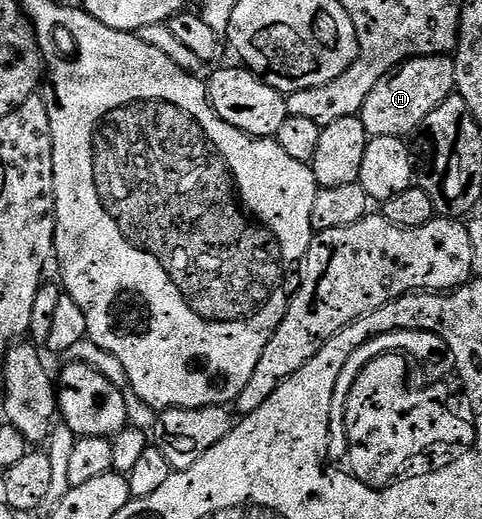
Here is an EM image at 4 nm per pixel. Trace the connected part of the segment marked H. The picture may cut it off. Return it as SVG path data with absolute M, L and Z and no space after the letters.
M430 53L425 57L410 57L401 61L392 72L388 73L374 87L366 101L362 103L358 114L369 138L398 137L407 138L407 133L415 134L424 124L426 115L434 107L453 96L454 63L452 57L443 53Z

